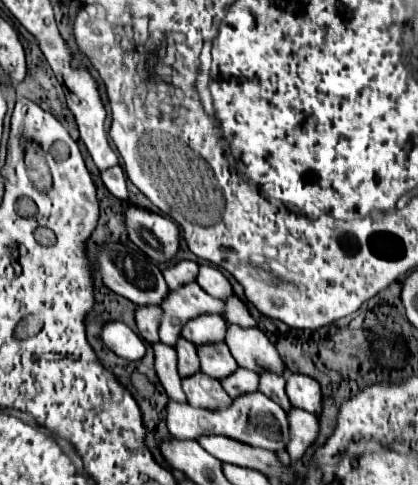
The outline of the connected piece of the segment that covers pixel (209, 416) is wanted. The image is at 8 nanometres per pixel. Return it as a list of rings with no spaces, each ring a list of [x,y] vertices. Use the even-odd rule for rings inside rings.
[[[262,393],[242,395],[234,399],[234,403],[224,411],[202,411],[196,407],[190,407],[190,403],[168,403],[168,429],[176,439],[184,441],[198,441],[204,435],[224,435],[228,439],[236,439],[240,443],[248,443],[252,447],[268,449],[272,453],[286,451],[290,441],[290,427],[288,417],[278,403],[268,399]]]

